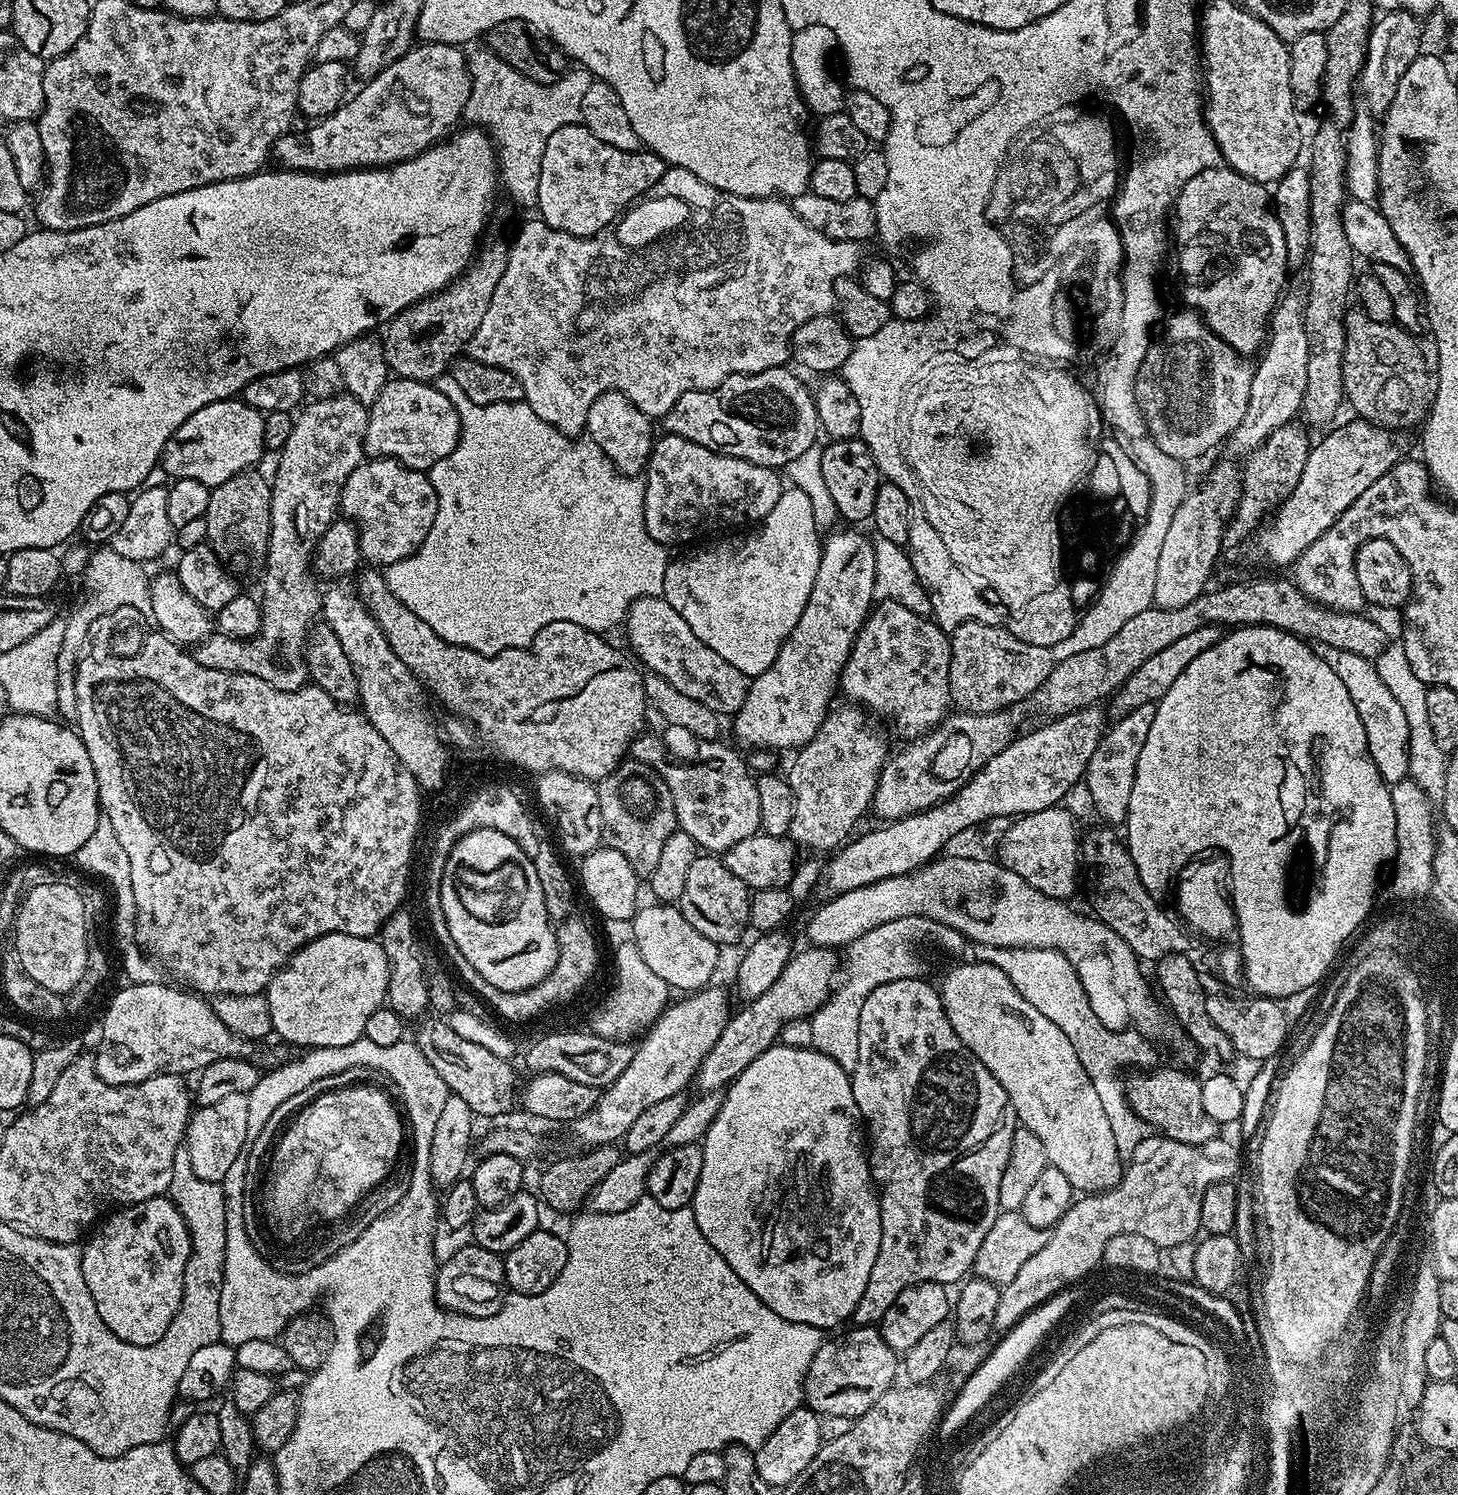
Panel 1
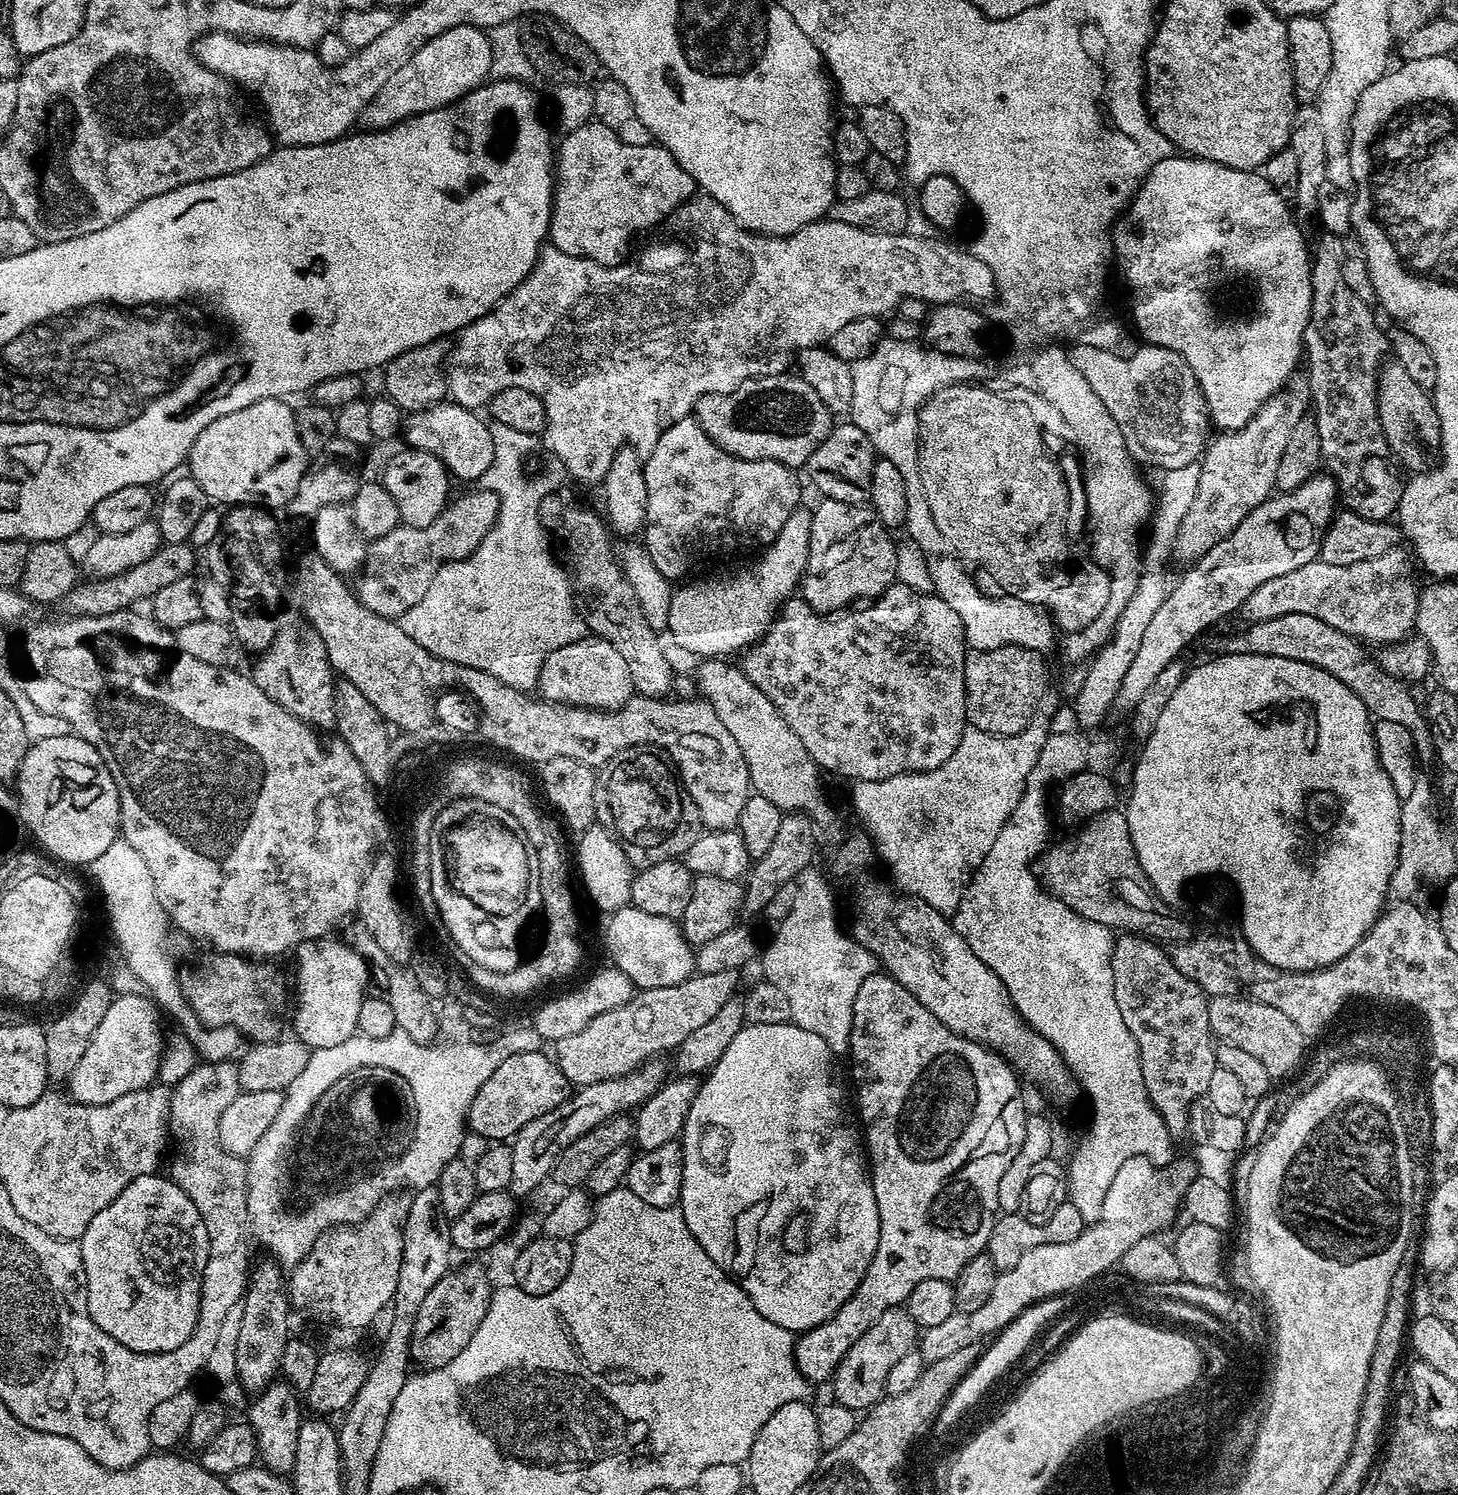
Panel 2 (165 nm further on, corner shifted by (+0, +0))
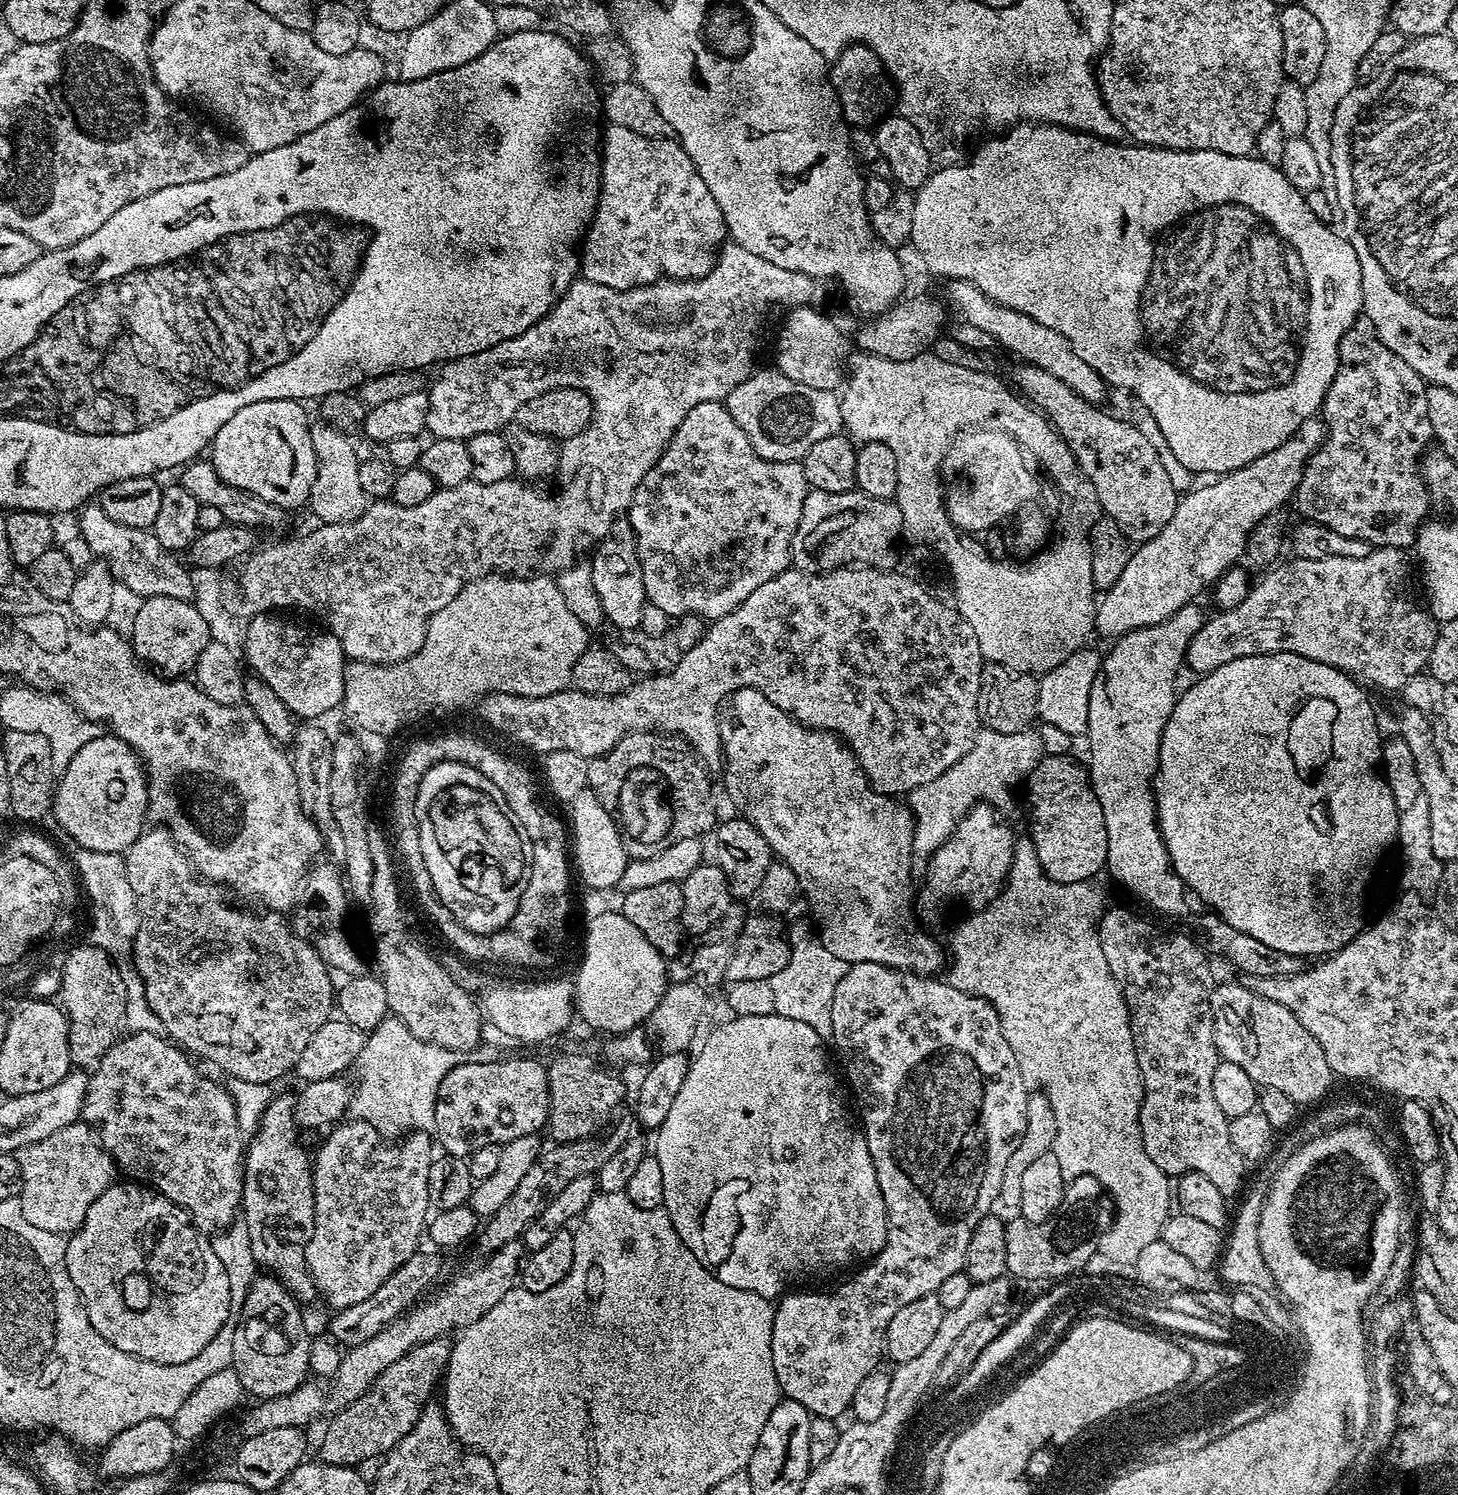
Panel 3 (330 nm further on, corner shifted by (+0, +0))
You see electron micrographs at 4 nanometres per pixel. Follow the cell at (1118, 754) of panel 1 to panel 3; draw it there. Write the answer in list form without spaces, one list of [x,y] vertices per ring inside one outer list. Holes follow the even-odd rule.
[[[1376,548],[1370,554],[1366,554],[1366,558],[1342,558],[1341,556],[1328,556],[1325,560],[1288,558],[1285,564],[1282,564],[1283,562],[1277,563],[1271,570],[1263,573],[1265,576],[1261,578],[1260,584],[1253,583],[1249,587],[1248,596],[1242,603],[1233,608],[1217,611],[1215,613],[1217,616],[1209,615],[1205,619],[1198,634],[1194,634],[1194,638],[1190,638],[1190,644],[1184,654],[1187,667],[1192,667],[1196,674],[1203,674],[1218,670],[1218,666],[1226,666],[1226,662],[1234,662],[1234,658],[1265,656],[1271,652],[1293,652],[1299,656],[1341,668],[1349,676],[1359,678],[1365,685],[1373,684],[1376,688],[1385,688],[1386,691],[1394,692],[1394,694],[1399,693],[1410,678],[1425,671],[1430,658],[1430,650],[1434,646],[1438,631],[1438,621],[1432,617],[1431,612],[1421,601],[1420,604],[1416,601],[1416,596],[1412,593],[1412,584],[1408,581],[1408,560],[1404,556],[1407,555],[1399,548]]]

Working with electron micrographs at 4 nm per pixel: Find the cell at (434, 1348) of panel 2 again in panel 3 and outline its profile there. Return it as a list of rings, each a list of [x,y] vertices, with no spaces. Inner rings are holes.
[[[448,1338],[422,1342],[398,1358],[398,1362],[390,1362],[368,1391],[327,1421],[319,1459],[334,1466],[361,1466],[367,1460],[387,1456],[398,1441],[414,1430],[424,1405],[433,1399],[432,1391],[437,1391],[452,1357],[452,1346],[453,1341]]]

